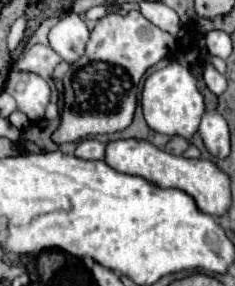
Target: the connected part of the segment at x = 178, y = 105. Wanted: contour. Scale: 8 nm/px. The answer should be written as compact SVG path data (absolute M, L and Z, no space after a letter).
M172 63L164 69L150 73L142 91L142 111L150 129L164 135L180 135L190 141L192 135L198 131L200 119L204 115L204 97L196 87L196 79L191 70Z

